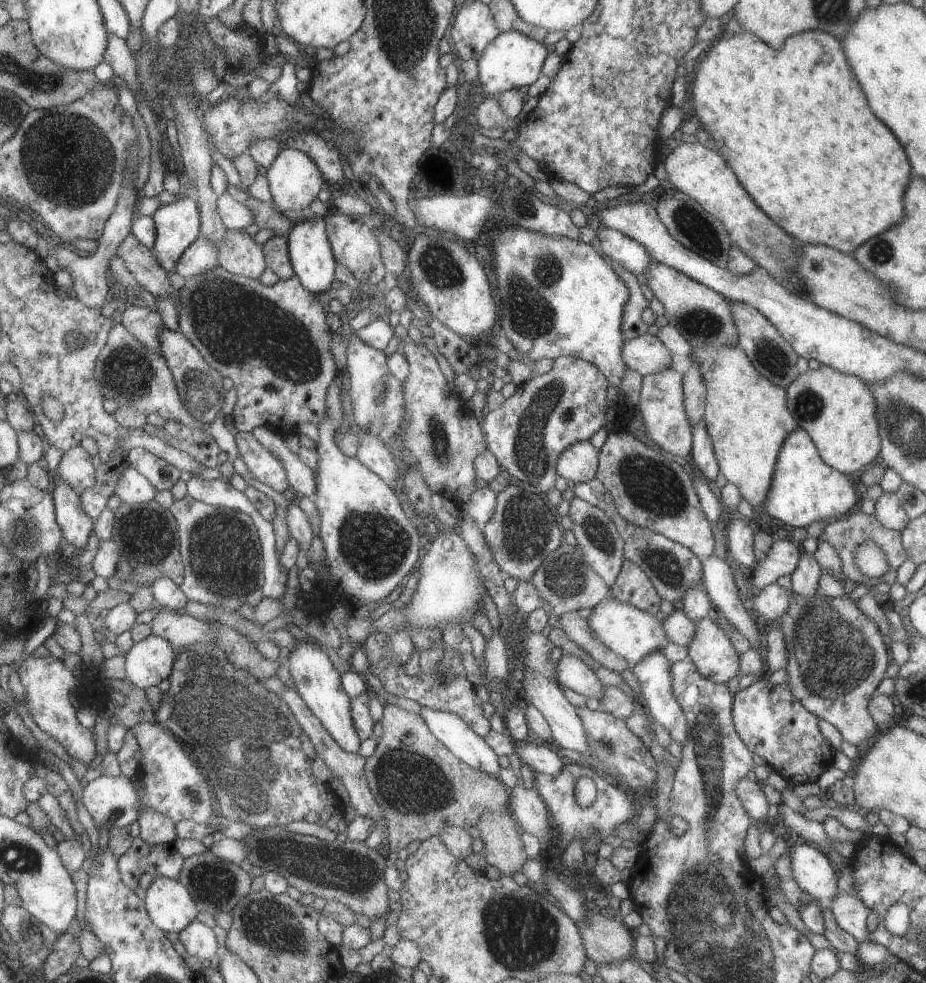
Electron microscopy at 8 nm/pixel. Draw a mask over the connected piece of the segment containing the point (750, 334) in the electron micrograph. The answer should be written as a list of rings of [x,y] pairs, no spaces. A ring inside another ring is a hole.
[[[727,301],[730,318],[737,331],[736,346],[743,349],[753,368],[774,385],[786,389],[799,372],[795,367],[797,355],[791,345],[781,338],[779,331],[753,306],[742,302]]]

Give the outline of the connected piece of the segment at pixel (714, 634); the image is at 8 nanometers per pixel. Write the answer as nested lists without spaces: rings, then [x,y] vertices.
[[[707,615],[694,625],[693,638],[686,646],[688,660],[702,677],[715,684],[726,683],[738,674],[738,654],[727,635]]]

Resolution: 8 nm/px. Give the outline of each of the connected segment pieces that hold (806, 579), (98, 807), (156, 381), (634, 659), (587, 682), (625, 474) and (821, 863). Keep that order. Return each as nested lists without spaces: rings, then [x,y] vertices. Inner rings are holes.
[[[801,549],[796,567],[790,574],[791,591],[804,596],[804,600],[812,597],[816,593],[820,574],[821,567],[813,554]]]
[[[123,775],[116,777],[100,776],[89,781],[82,788],[81,802],[91,816],[95,826],[106,826],[107,831],[113,827],[127,827],[138,817],[140,811],[140,800],[132,780],[125,778]]]
[[[119,321],[113,323],[105,344],[97,353],[93,376],[100,395],[110,398],[119,407],[131,407],[143,415],[156,412],[165,421],[209,434],[209,428],[194,419],[184,407],[164,358],[143,346]]]
[[[607,596],[591,608],[591,614],[585,619],[592,635],[603,646],[624,658],[630,666],[638,663],[648,652],[661,650],[666,644],[666,636],[661,623],[652,614],[642,611],[632,604],[621,602]]]
[[[562,652],[557,660],[556,679],[561,688],[567,687],[585,698],[600,699],[603,687],[594,671],[578,657]]]
[[[608,431],[605,442],[601,448],[598,448],[598,465],[594,478],[601,482],[605,490],[612,496],[619,516],[622,516],[627,522],[638,527],[647,527],[653,532],[682,544],[699,559],[713,554],[712,526],[702,511],[686,463],[669,457],[647,442],[637,440],[631,433]]]
[[[789,842],[792,876],[795,884],[821,904],[828,903],[837,893],[838,872],[826,854],[815,844]]]

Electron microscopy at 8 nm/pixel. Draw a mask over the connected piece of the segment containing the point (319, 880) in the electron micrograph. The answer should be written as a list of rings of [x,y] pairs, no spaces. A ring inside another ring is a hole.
[[[282,825],[253,828],[247,836],[240,840],[246,851],[245,858],[252,866],[259,866],[263,873],[274,872],[285,879],[285,882],[299,888],[299,892],[313,894],[326,901],[337,901],[352,910],[355,914],[363,914],[370,920],[385,917],[389,912],[387,905],[387,888],[382,875],[385,858],[376,850],[371,850],[363,841],[333,841],[331,843],[319,840],[312,835],[291,833]]]

